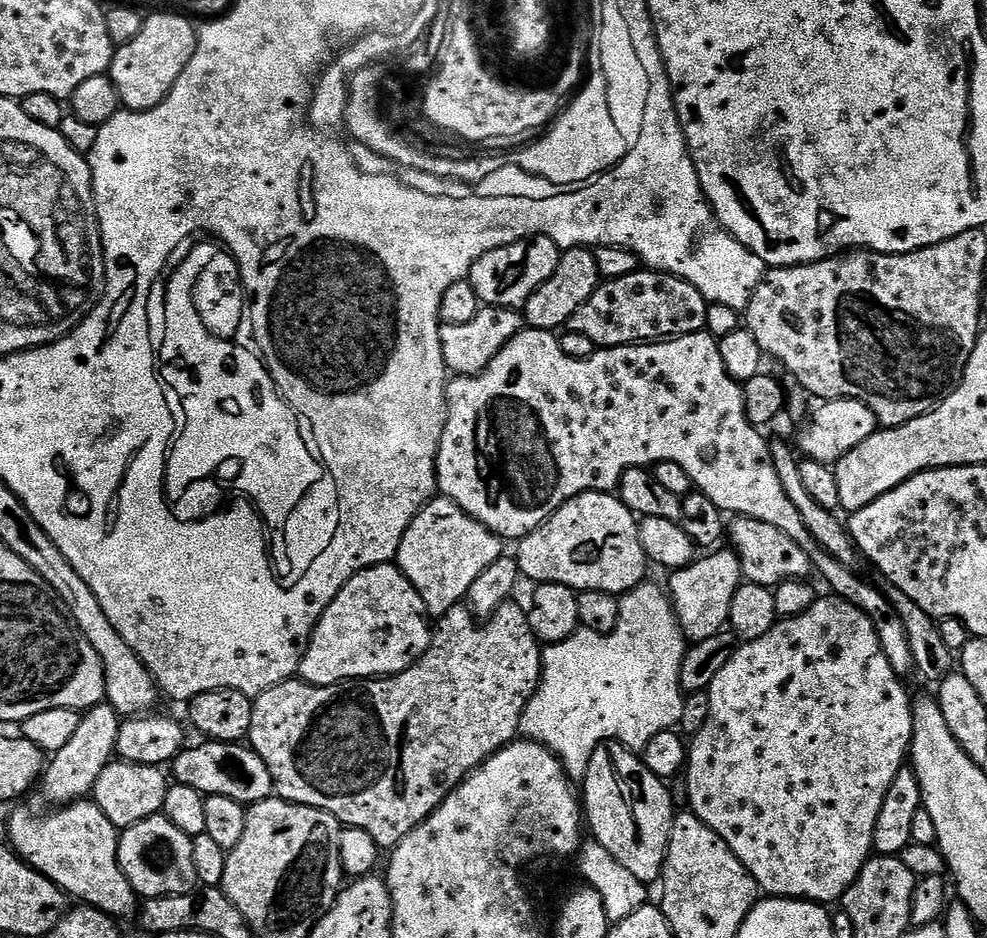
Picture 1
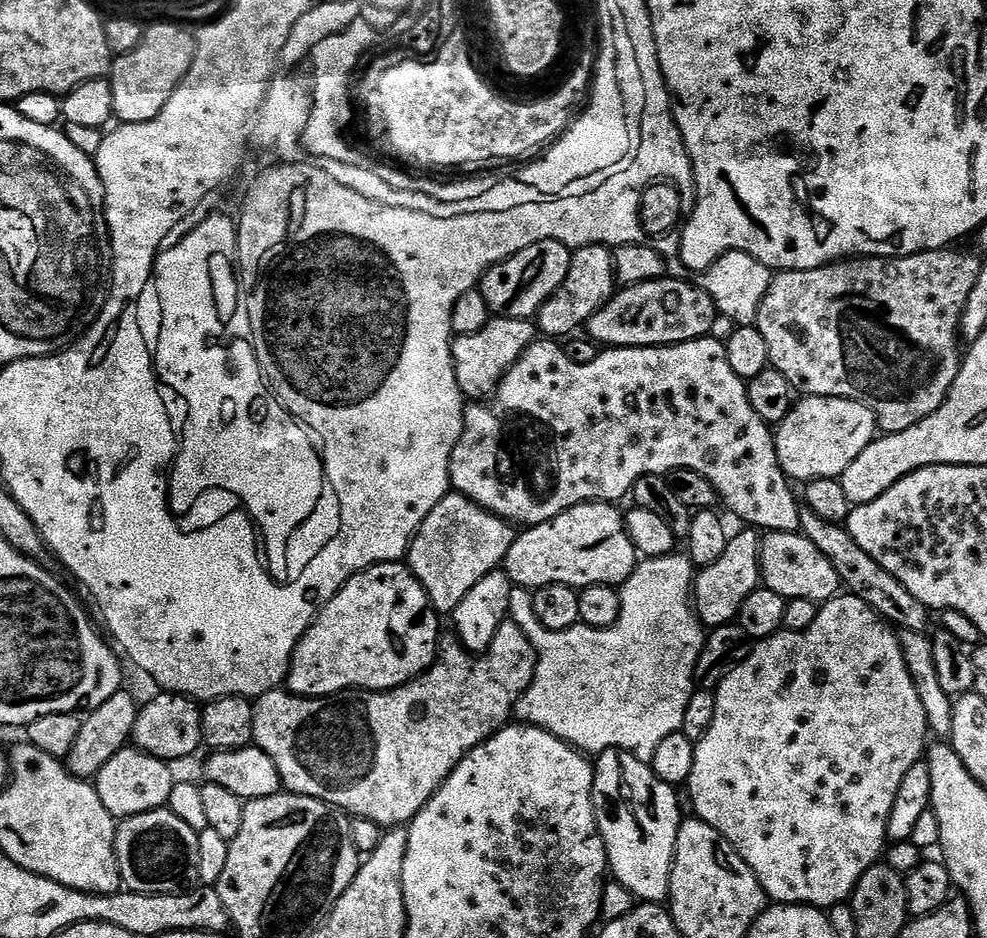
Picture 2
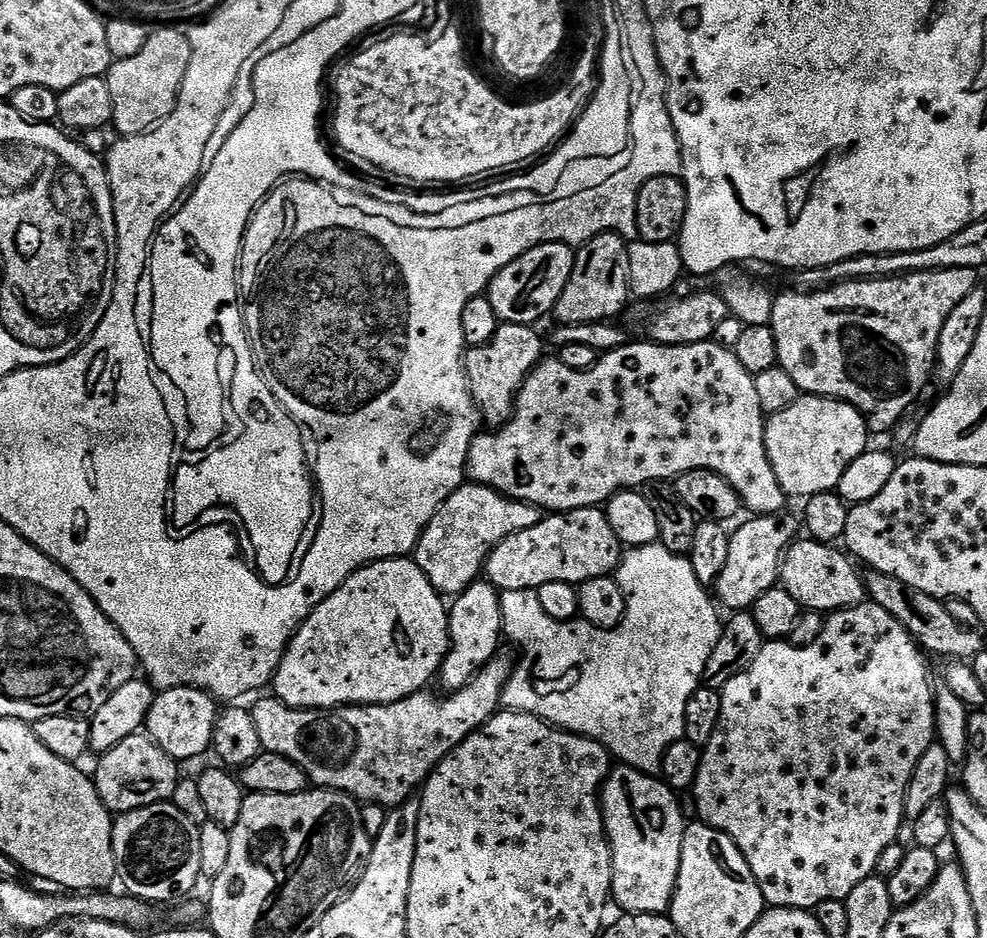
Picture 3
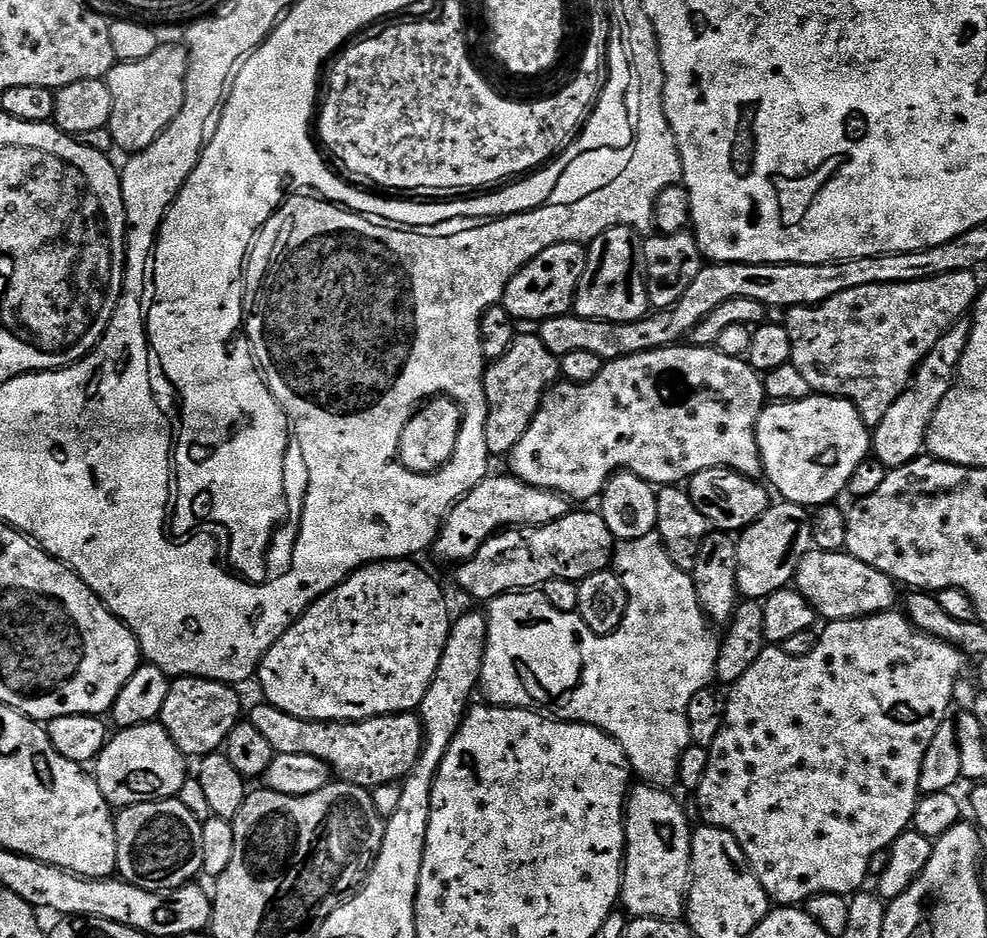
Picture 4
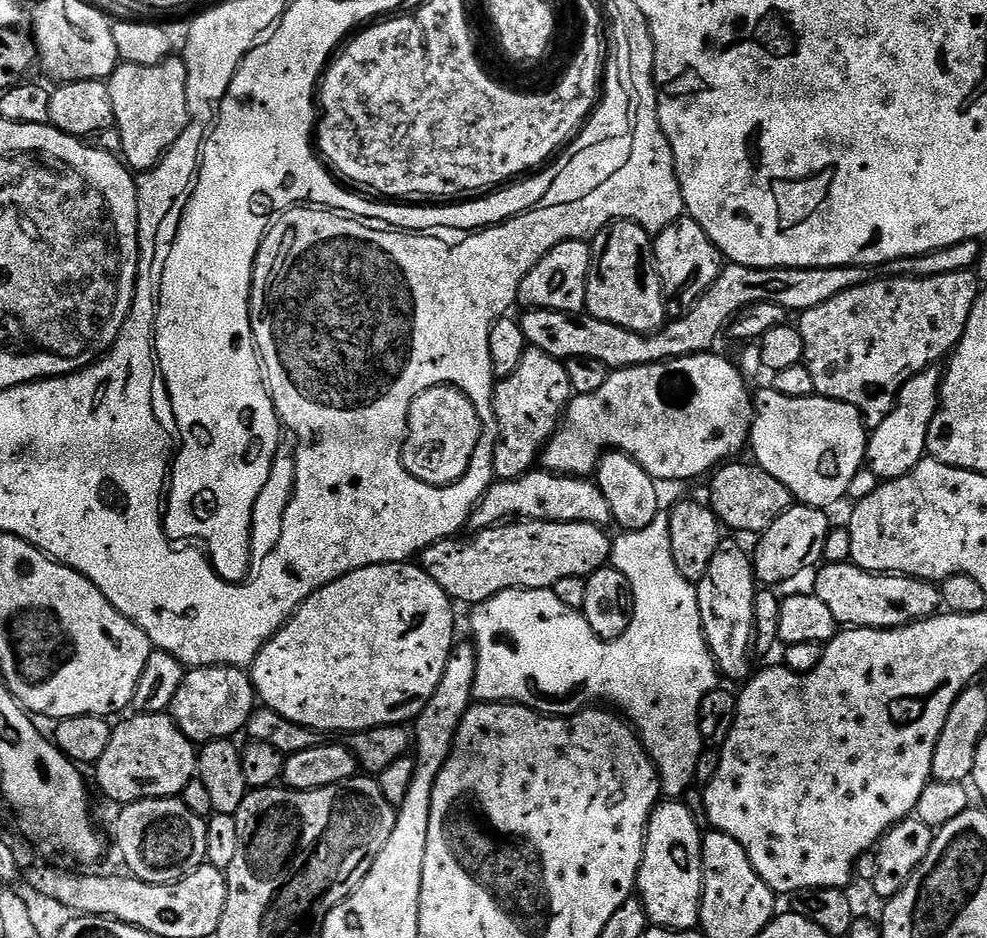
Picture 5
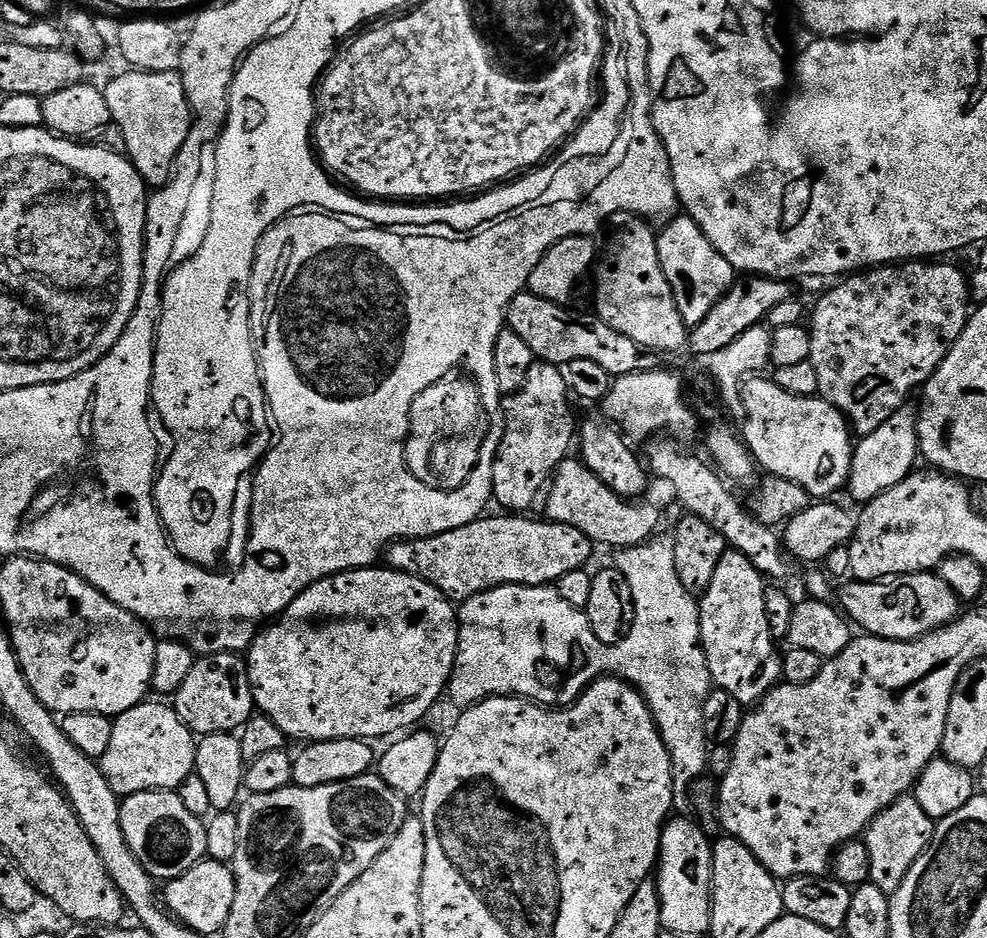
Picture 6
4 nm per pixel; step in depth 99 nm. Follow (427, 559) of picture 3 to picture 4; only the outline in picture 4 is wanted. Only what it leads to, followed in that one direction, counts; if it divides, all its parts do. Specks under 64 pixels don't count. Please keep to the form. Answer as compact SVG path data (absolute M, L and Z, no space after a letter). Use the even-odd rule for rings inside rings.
M489 474L452 507L436 536L434 553L438 559L445 560L451 566L459 566L474 558L474 554L478 554L478 550L482 550L485 542L497 532L521 526L549 524L561 520L569 511L570 501L567 496L559 496L557 492L545 488L535 488L511 474Z

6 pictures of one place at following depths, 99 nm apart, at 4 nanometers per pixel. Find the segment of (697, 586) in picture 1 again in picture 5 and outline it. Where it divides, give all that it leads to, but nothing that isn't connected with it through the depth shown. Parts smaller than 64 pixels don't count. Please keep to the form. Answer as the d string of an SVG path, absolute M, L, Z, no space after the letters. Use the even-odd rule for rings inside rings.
M793 503L768 529L759 533L754 548L754 567L757 581L764 586L784 584L792 580L803 568L815 569L823 561L823 547L830 529L829 513L808 504ZM817 563L817 564L816 564ZM816 564L816 565L815 565Z

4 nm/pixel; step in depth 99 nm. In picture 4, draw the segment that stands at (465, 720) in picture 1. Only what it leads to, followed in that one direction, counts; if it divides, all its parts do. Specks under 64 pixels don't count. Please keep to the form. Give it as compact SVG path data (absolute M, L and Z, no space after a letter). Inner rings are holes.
M260 702L253 710L250 722L262 730L277 754L310 754L326 762L337 777L348 782L359 782L366 789L403 781L408 771L418 762L424 730L419 715L399 712L396 716L375 716L369 720L303 720L294 718L273 704Z

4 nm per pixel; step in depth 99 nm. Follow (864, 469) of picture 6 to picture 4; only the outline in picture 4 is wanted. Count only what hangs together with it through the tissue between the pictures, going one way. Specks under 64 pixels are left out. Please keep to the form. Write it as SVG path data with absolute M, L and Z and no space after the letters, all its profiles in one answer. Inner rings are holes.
M965 318L952 324L950 330L946 330L946 334L942 334L942 338L934 342L934 349L930 350L930 354L916 368L907 390L891 404L883 415L882 422L873 429L872 452L885 469L901 468L923 453L927 445L929 424L938 406L956 383L956 372L970 342L971 333L971 319Z

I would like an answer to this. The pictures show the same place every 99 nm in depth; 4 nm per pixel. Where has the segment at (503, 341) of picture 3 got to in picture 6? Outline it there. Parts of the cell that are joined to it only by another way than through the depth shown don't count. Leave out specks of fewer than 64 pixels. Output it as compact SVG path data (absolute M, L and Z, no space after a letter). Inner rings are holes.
M537 359L536 363L530 366L530 371L526 374L526 382L522 382L522 386L516 392L507 393L503 397L502 403L504 406L504 435L500 438L500 445L498 446L498 454L494 458L494 474L492 475L492 498L493 501L498 505L501 504L501 509L507 510L512 514L524 514L529 510L527 508L532 508L536 504L536 499L541 499L542 493L549 487L550 481L553 476L556 475L557 466L562 463L562 461L569 459L571 450L574 448L574 441L578 436L578 428L574 423L572 425L572 404L570 401L570 391L566 386L566 378L562 378L562 370L559 364L548 364L544 360Z

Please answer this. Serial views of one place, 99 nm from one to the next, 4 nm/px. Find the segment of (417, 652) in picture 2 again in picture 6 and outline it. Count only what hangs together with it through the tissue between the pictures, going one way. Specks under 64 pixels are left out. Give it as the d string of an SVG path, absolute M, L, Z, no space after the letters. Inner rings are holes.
M387 566L371 568L355 568L353 572L340 572L336 576L328 576L310 585L290 606L275 617L271 626L265 627L252 641L251 648L246 652L248 677L252 687L252 703L263 715L269 716L282 730L285 737L300 742L317 740L367 740L376 742L379 736L395 737L405 730L412 730L416 724L436 704L439 696L445 695L448 682L452 678L452 667L456 665L456 651L460 641L460 622L453 601L442 595L429 580L411 576L405 572L396 572Z

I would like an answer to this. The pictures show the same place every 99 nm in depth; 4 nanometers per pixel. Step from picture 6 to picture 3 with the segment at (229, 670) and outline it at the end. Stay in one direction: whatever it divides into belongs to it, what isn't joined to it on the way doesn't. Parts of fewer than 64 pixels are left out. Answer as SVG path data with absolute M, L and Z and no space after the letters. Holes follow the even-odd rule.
M165 688L156 692L144 728L147 736L172 760L196 760L211 749L217 715L218 701L209 692L201 688Z

